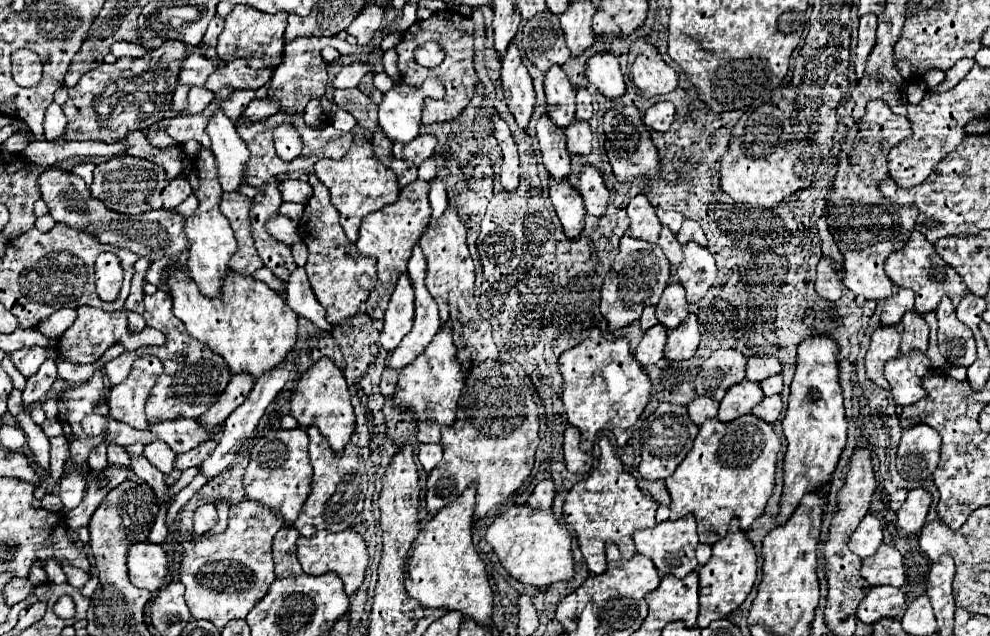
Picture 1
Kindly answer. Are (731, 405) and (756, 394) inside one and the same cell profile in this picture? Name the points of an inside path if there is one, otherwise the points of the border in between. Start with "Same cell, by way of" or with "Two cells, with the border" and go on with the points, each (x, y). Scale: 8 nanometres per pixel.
Same cell, by way of (743, 402)

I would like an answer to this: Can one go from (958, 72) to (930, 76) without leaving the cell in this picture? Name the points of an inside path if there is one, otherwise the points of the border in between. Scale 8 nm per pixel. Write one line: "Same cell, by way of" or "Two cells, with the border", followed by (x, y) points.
Two cells, with the border (932, 91), (935, 87), (940, 86), (940, 84), (944, 84), (945, 72)

